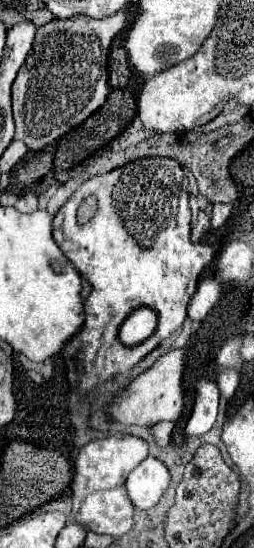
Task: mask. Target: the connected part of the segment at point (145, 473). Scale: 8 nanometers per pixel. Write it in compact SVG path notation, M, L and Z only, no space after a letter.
M147 457L127 477L127 493L135 509L151 509L171 485L171 473L157 457Z

